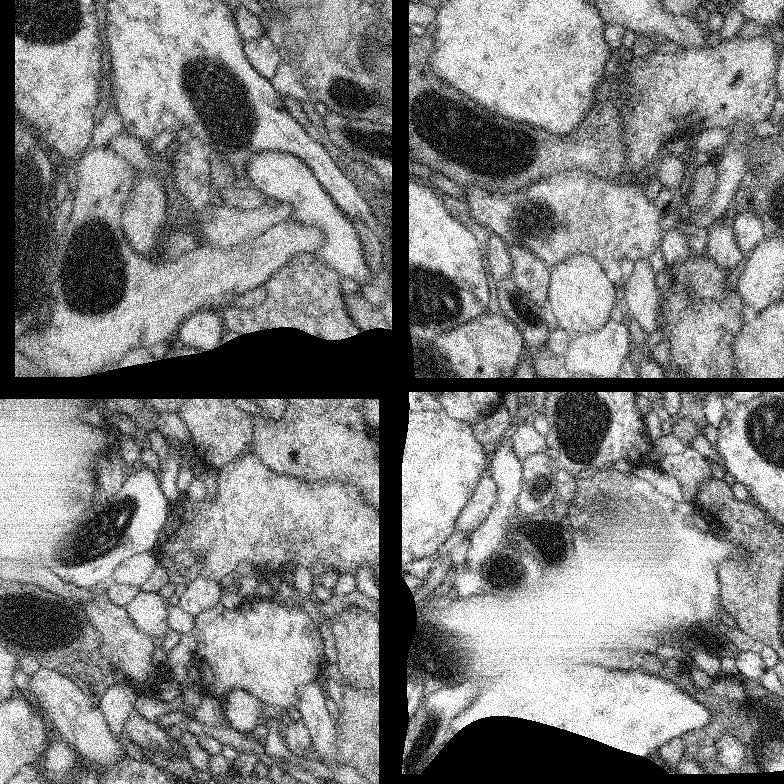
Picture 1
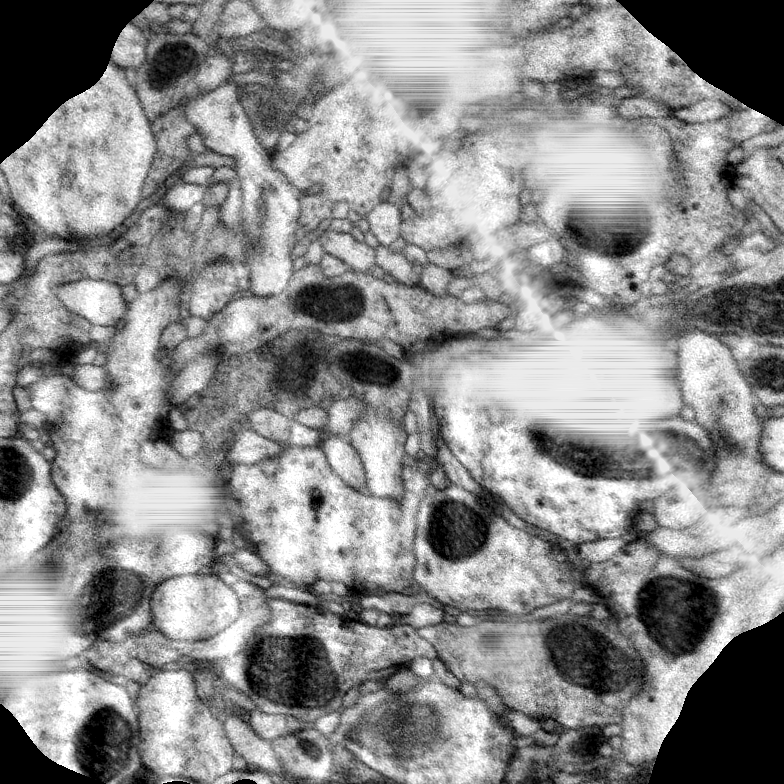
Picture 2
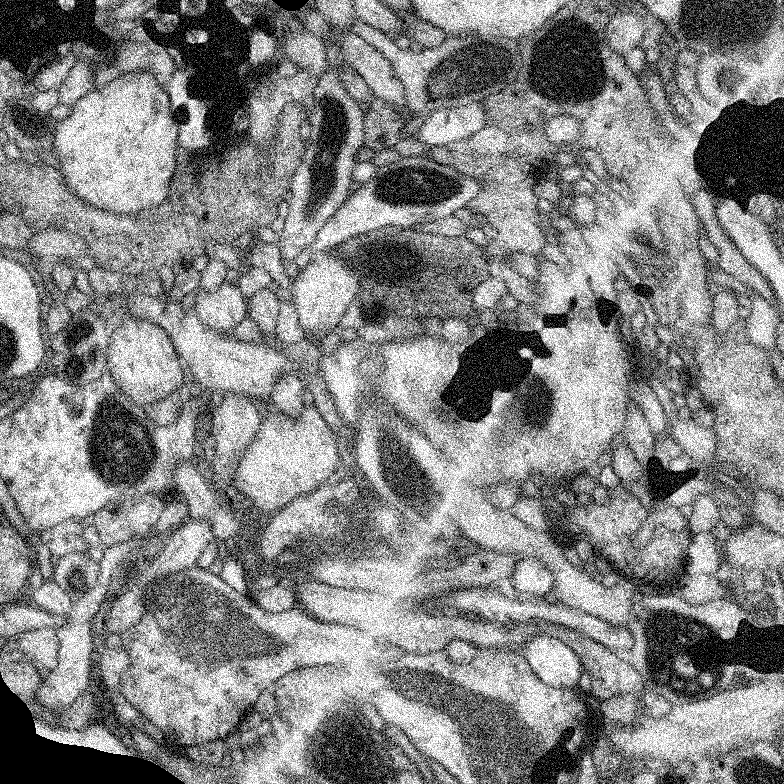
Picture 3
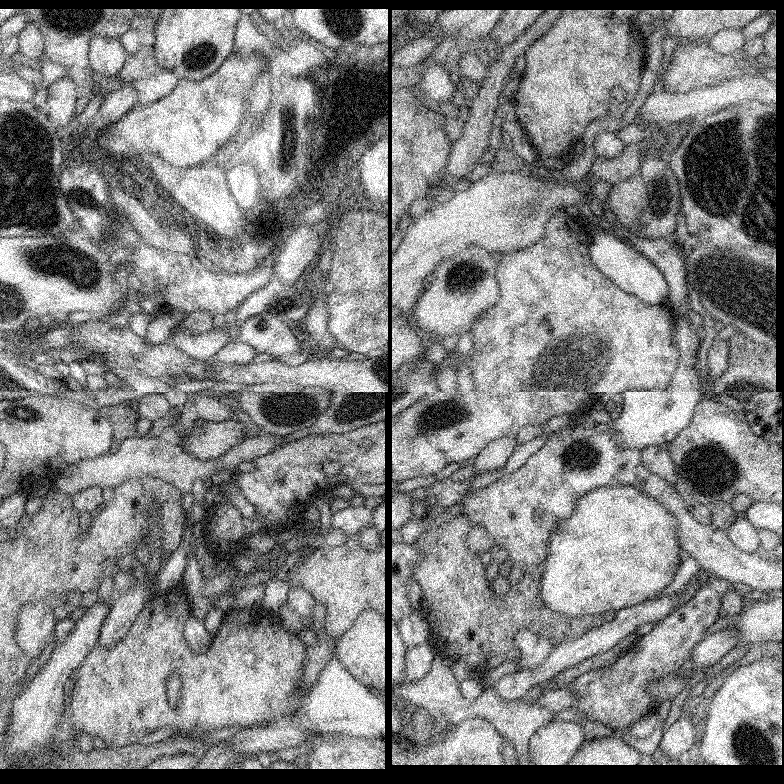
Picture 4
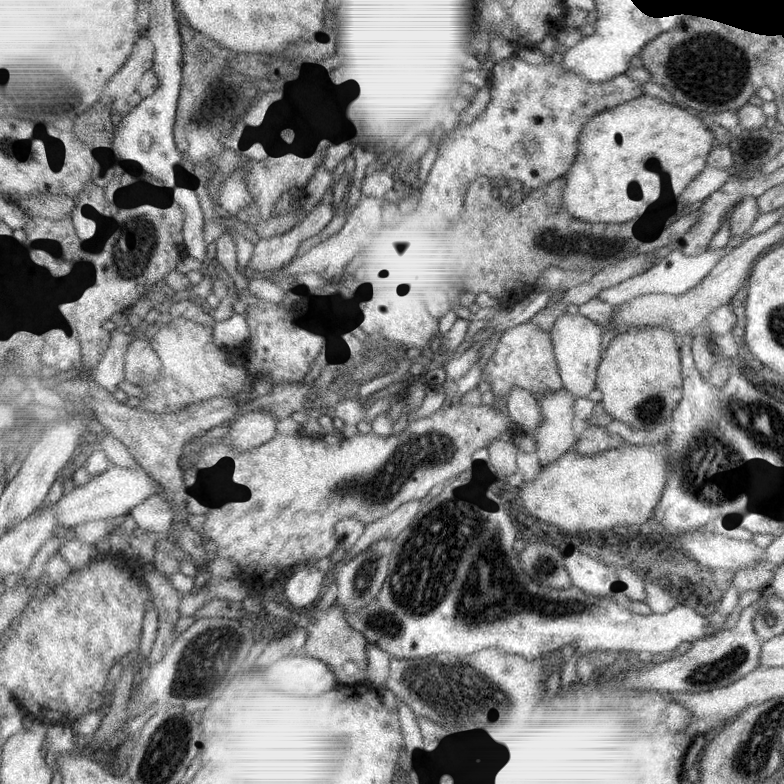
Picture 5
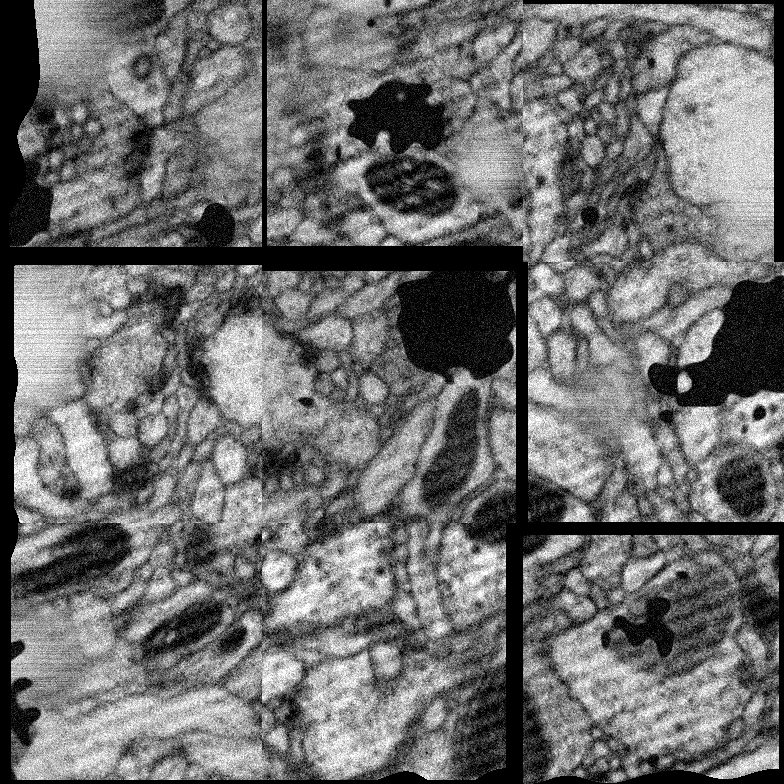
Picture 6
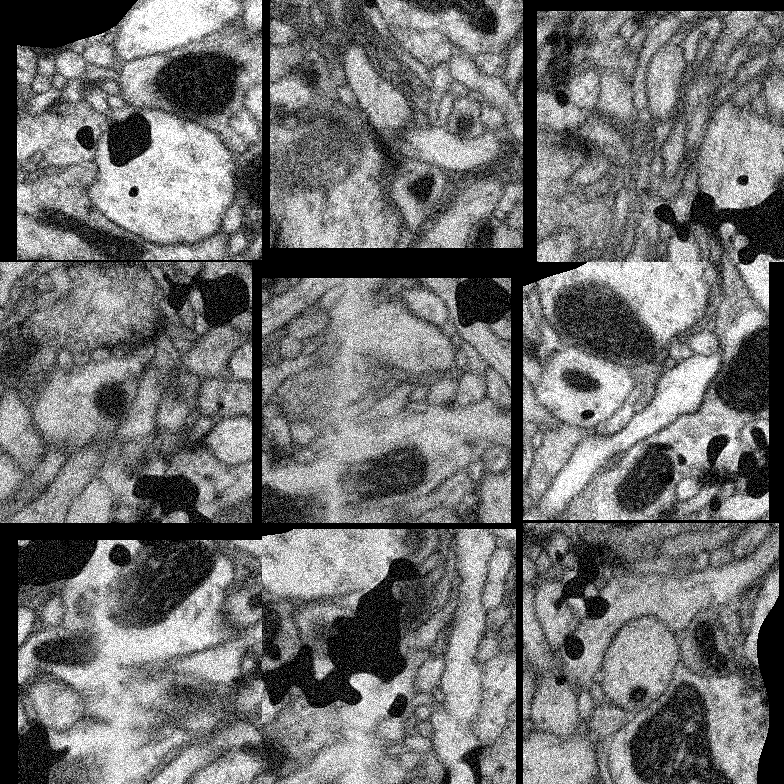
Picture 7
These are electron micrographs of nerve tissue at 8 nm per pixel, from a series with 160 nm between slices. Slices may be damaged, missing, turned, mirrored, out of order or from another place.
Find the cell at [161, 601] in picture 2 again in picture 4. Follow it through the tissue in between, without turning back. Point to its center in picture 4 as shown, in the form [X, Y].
[196, 35]

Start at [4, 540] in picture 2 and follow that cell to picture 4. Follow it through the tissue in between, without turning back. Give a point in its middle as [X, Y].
[620, 548]

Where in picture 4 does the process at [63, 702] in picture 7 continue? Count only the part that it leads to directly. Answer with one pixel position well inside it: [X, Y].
[626, 202]

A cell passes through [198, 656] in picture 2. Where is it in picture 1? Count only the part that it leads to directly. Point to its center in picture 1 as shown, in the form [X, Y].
[603, 353]

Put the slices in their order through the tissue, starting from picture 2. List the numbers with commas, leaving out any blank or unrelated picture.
2, 1, 6, 3, 7, 5, 4

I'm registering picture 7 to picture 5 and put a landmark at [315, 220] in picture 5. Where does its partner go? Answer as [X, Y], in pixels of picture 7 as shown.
[331, 738]

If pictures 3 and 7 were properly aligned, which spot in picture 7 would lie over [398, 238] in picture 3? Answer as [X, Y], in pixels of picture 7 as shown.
[369, 338]

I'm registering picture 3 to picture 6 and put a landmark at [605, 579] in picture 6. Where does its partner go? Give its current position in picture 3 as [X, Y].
[253, 571]

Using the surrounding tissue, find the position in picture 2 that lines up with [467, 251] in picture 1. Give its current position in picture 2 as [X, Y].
[85, 672]

